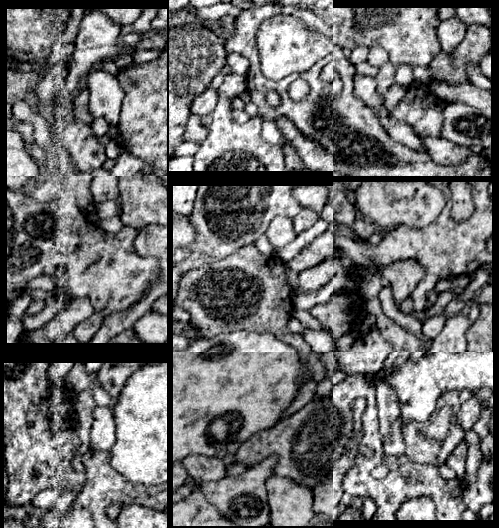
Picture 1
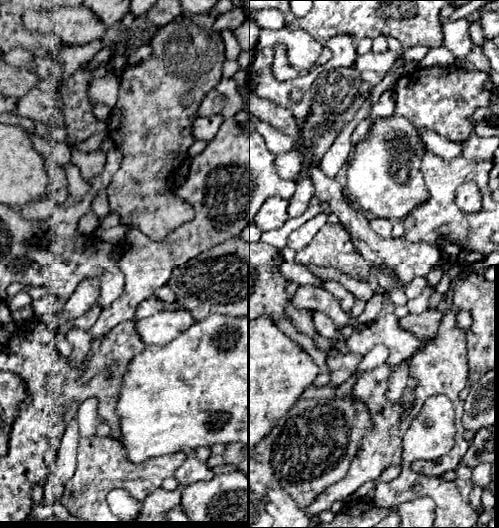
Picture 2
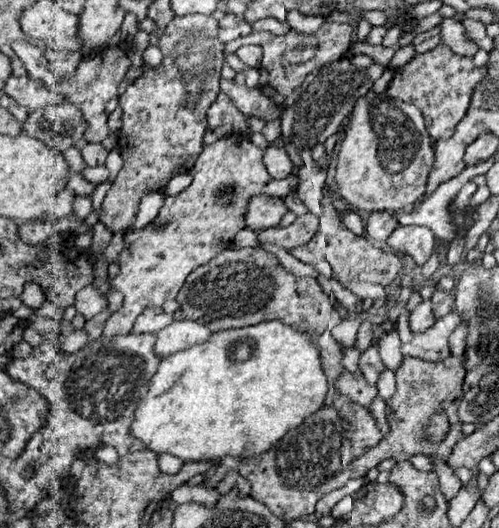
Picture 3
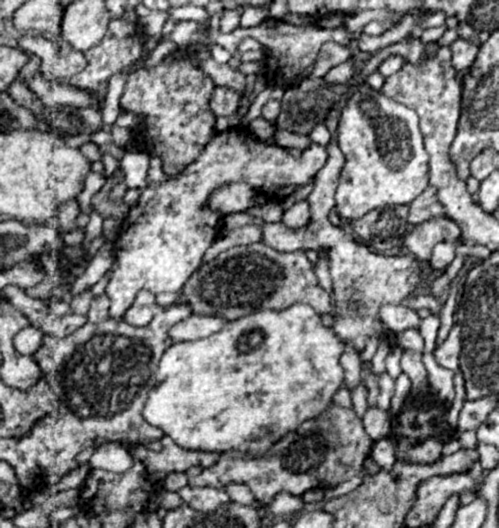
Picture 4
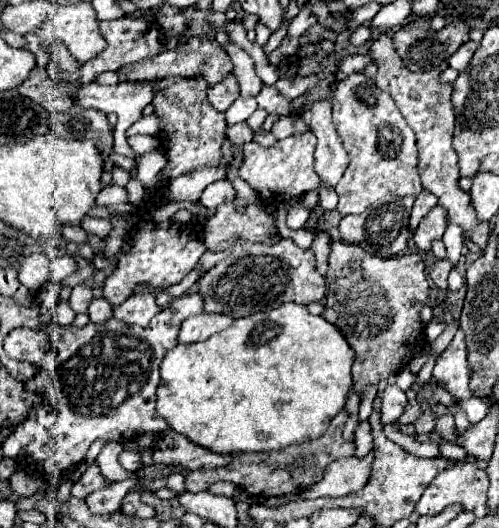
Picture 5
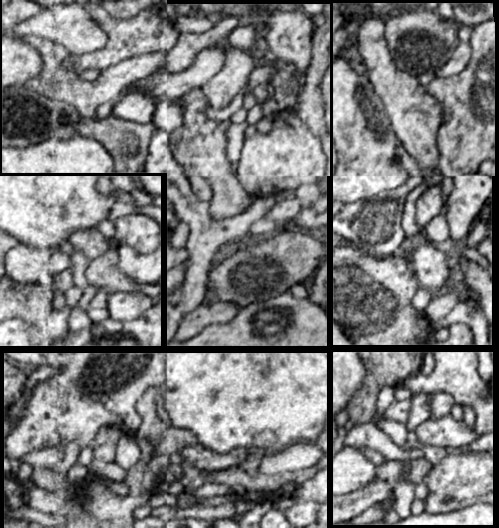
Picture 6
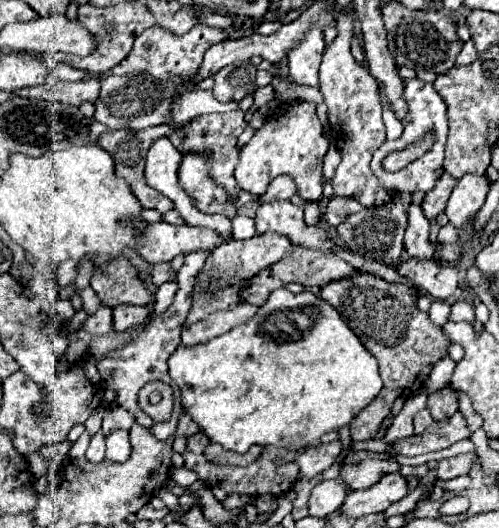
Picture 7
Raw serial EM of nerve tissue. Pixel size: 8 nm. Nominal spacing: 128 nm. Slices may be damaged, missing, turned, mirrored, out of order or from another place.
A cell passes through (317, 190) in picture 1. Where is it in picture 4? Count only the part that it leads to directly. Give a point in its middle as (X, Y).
(262, 130)

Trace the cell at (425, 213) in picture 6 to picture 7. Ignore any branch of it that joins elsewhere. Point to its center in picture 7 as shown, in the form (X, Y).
(435, 202)

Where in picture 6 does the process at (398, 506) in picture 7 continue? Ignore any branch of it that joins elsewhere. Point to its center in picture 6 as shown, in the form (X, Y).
(373, 514)

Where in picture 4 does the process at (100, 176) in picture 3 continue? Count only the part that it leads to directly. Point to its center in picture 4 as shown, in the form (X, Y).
(112, 165)

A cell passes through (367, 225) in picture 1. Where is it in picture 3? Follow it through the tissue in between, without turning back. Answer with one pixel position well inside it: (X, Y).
(380, 224)

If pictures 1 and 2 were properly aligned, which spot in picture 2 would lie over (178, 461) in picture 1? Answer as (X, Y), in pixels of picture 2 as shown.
(169, 457)

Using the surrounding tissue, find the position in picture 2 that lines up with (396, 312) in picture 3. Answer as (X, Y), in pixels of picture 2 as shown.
(391, 319)

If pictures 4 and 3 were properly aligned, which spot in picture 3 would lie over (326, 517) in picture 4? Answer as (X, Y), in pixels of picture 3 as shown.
(327, 525)

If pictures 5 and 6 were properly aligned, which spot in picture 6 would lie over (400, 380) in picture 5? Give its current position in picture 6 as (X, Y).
(393, 377)

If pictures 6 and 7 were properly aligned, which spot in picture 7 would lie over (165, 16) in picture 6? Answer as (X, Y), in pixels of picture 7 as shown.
(163, 20)

